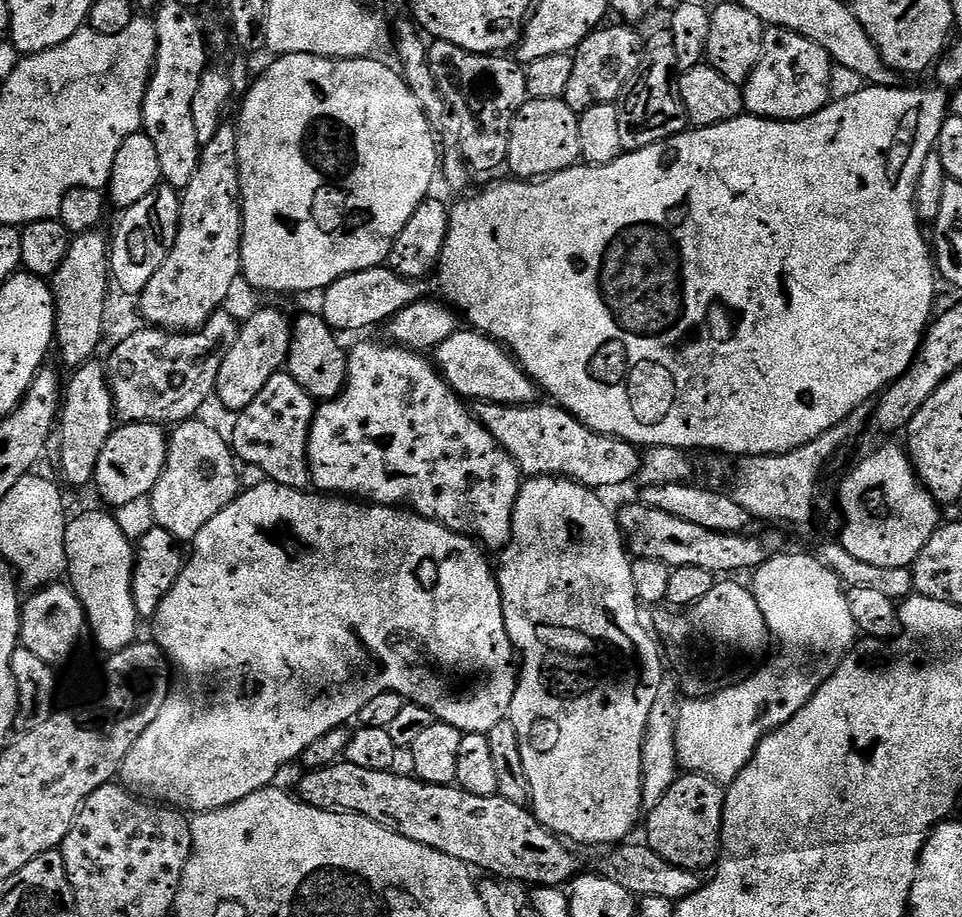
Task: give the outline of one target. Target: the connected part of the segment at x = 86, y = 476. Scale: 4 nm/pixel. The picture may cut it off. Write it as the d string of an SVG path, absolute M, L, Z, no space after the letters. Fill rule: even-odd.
M89 362L75 369L76 374L69 386L67 383L66 397L62 402L62 421L58 430L58 440L60 436L60 468L64 471L65 478L76 488L84 488L87 484L93 483L98 458L118 427L116 401L112 398L109 369L107 372L102 365L96 363Z

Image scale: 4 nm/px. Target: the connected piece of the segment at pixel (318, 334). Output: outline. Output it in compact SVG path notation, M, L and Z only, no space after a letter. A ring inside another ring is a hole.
M323 315L300 316L294 320L286 370L317 402L336 399L347 385L348 352L340 345L339 338Z

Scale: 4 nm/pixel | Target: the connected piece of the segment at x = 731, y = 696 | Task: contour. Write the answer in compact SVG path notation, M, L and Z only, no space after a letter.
M804 552L782 555L765 561L750 580L769 629L780 635L780 653L724 691L702 700L685 699L681 708L671 683L664 683L658 690L642 742L645 809L658 806L666 798L666 790L674 786L682 769L715 780L721 786L731 784L755 754L760 737L790 722L856 647L858 629L845 585L840 585L839 578L822 561Z

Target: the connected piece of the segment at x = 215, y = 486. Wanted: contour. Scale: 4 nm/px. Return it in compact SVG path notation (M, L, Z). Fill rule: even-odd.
M201 418L185 420L171 431L168 441L168 462L164 467L164 473L156 484L150 497L152 503L152 519L160 524L172 536L180 540L195 541L201 532L212 524L214 514L218 514L226 505L232 503L241 491L240 476L236 473L238 461L233 453L232 445L216 428L211 428Z

